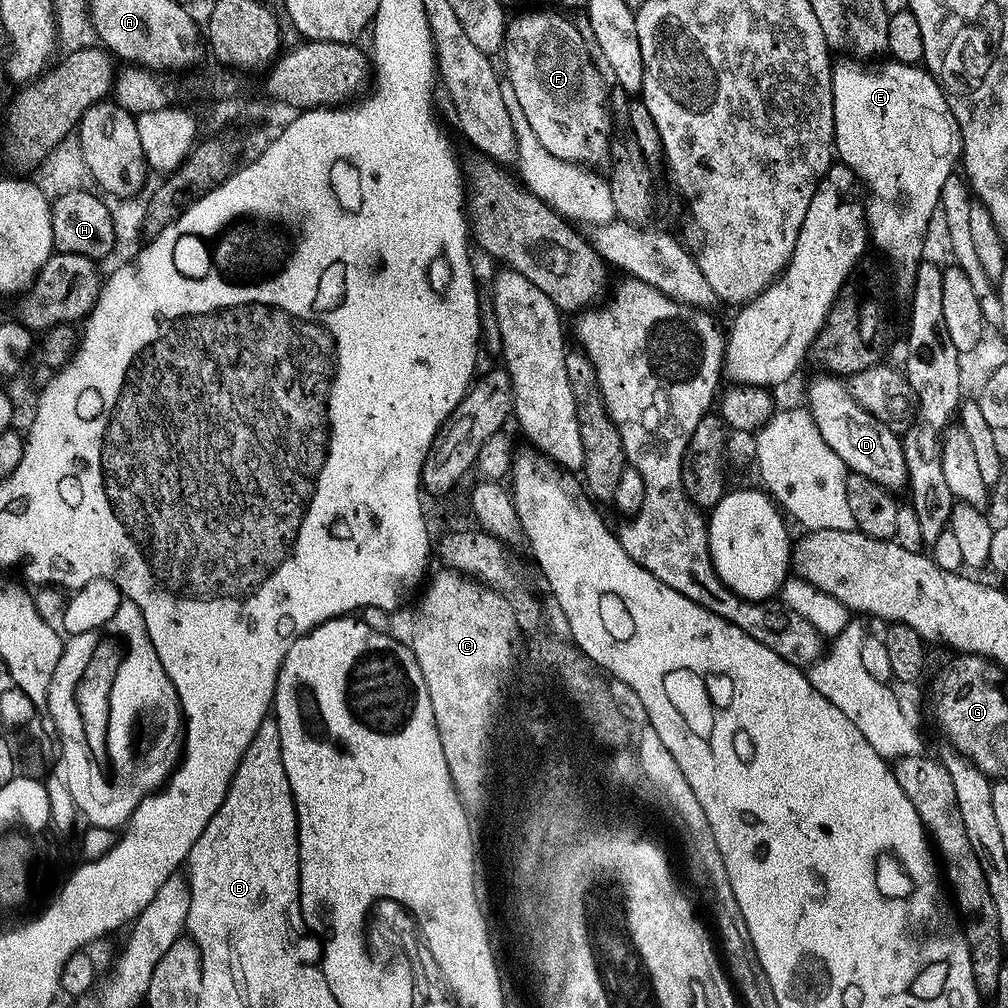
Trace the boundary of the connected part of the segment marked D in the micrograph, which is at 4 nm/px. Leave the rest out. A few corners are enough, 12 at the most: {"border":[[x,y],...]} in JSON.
{"border":[[819,375],[806,406],[851,473],[907,487],[901,437]]}

